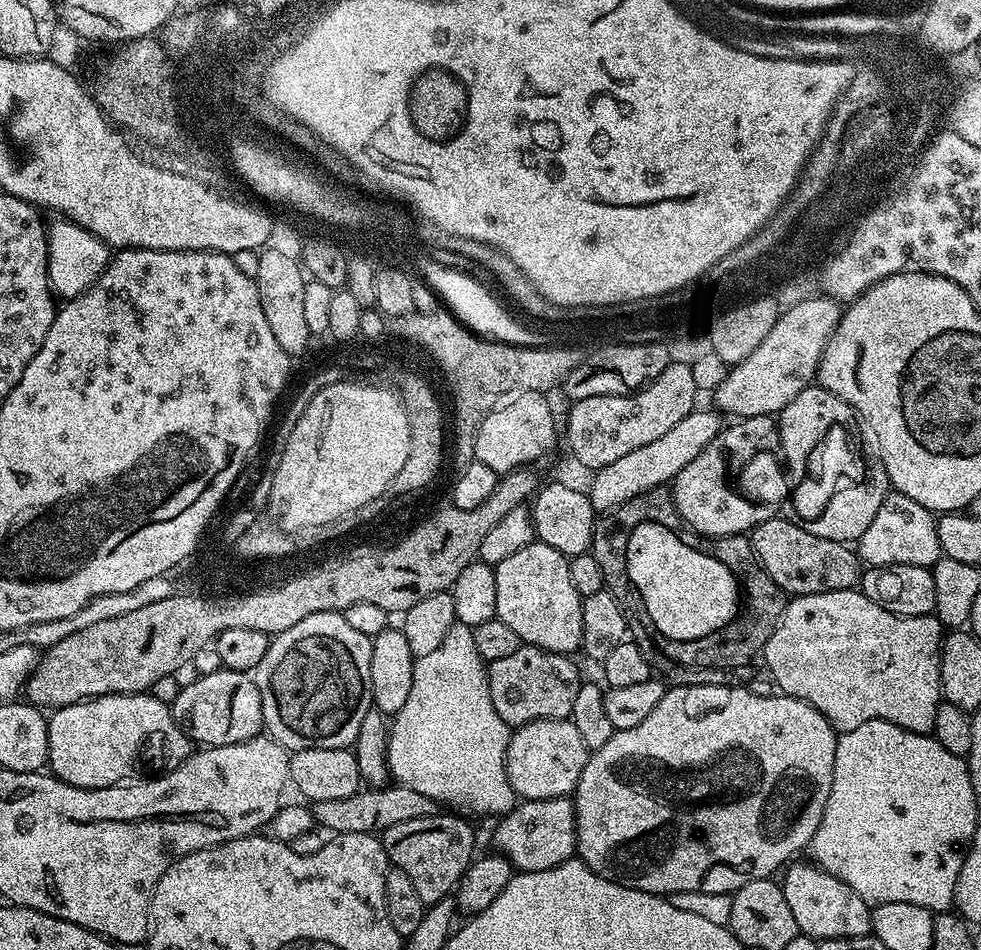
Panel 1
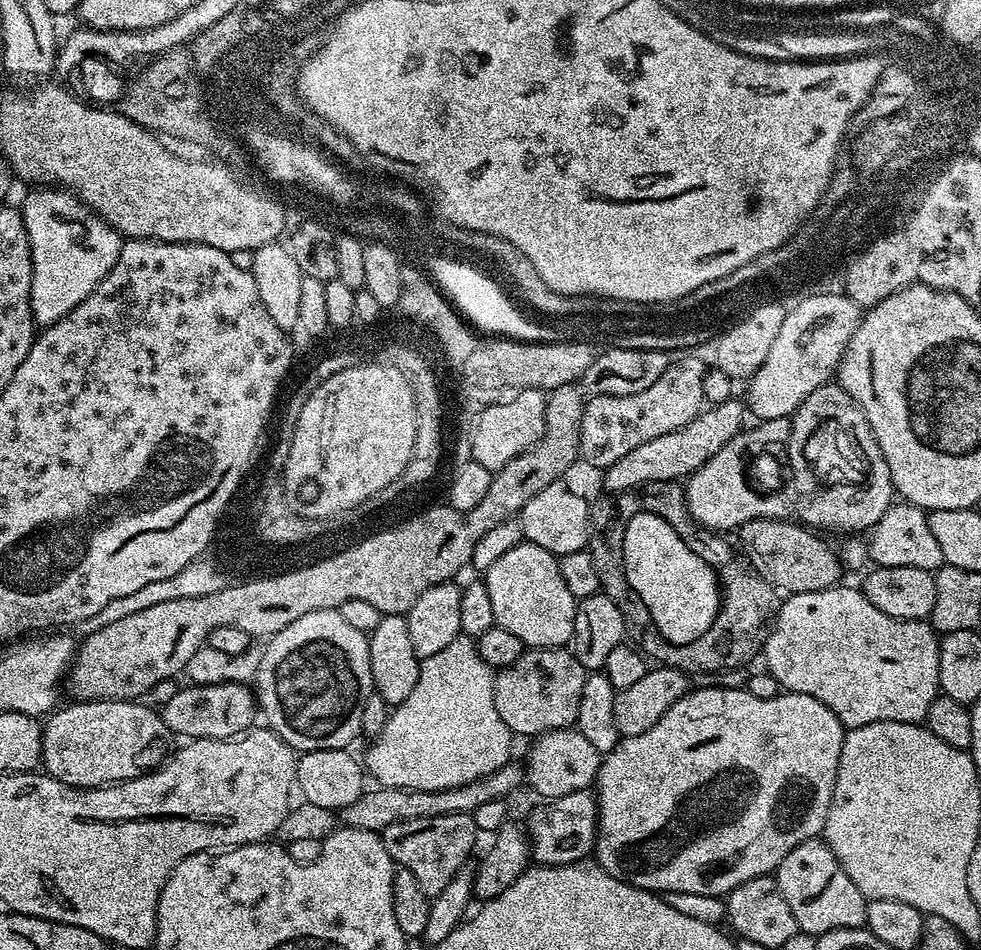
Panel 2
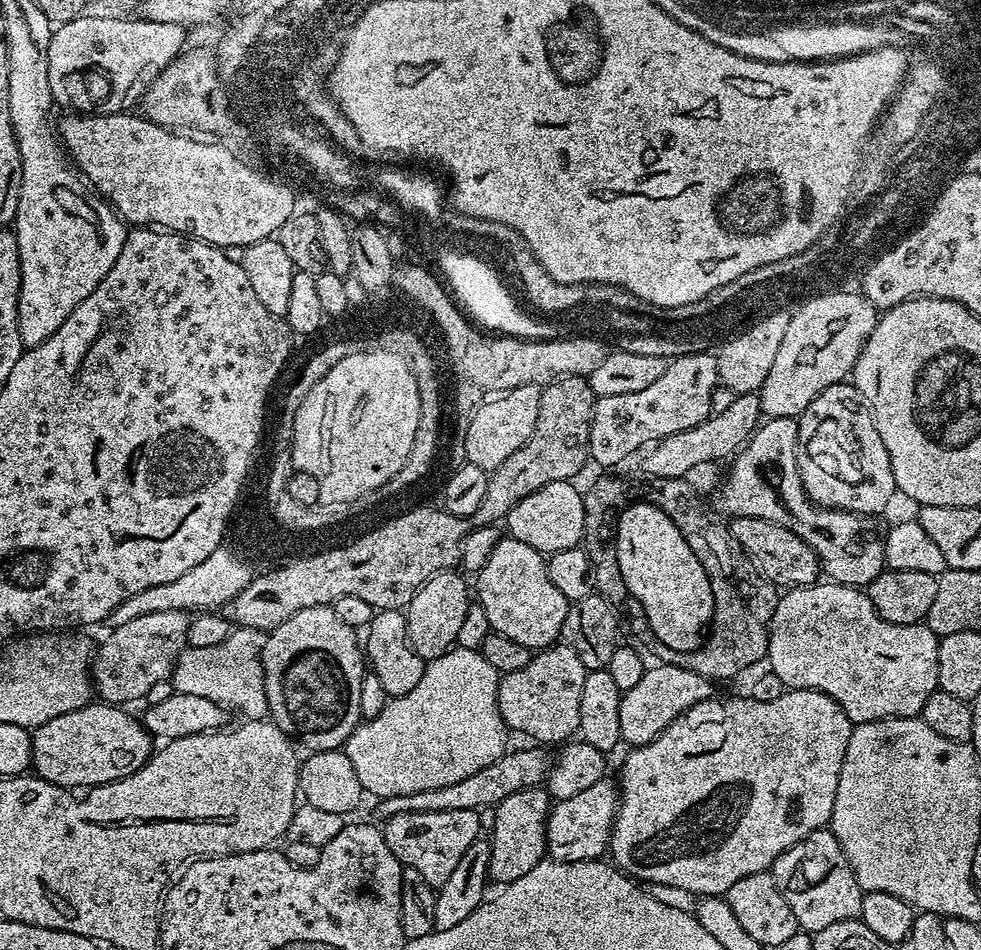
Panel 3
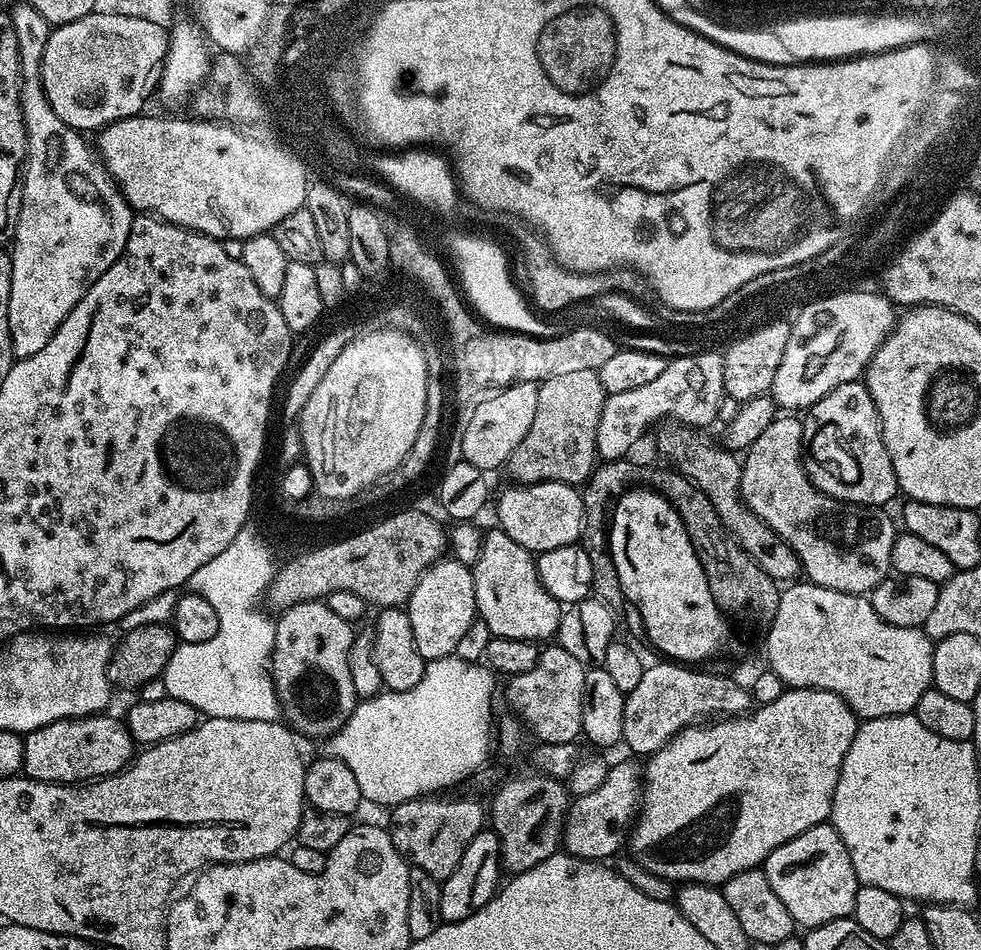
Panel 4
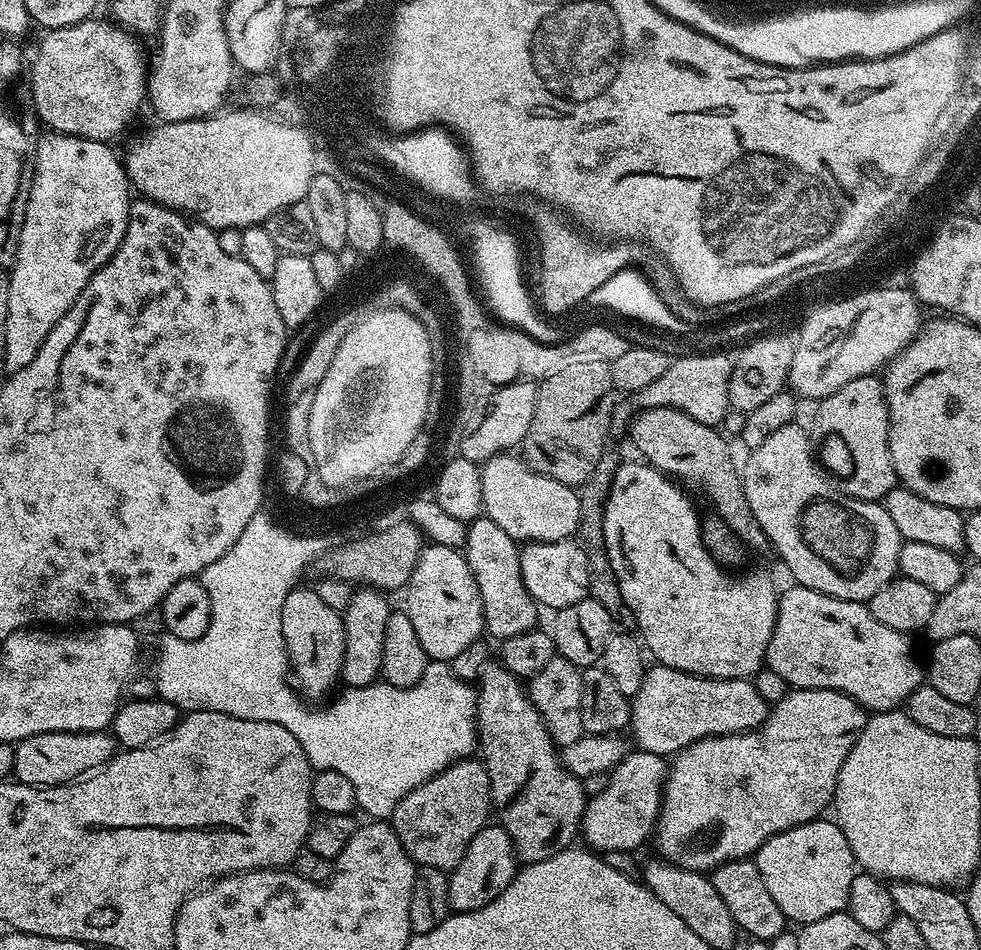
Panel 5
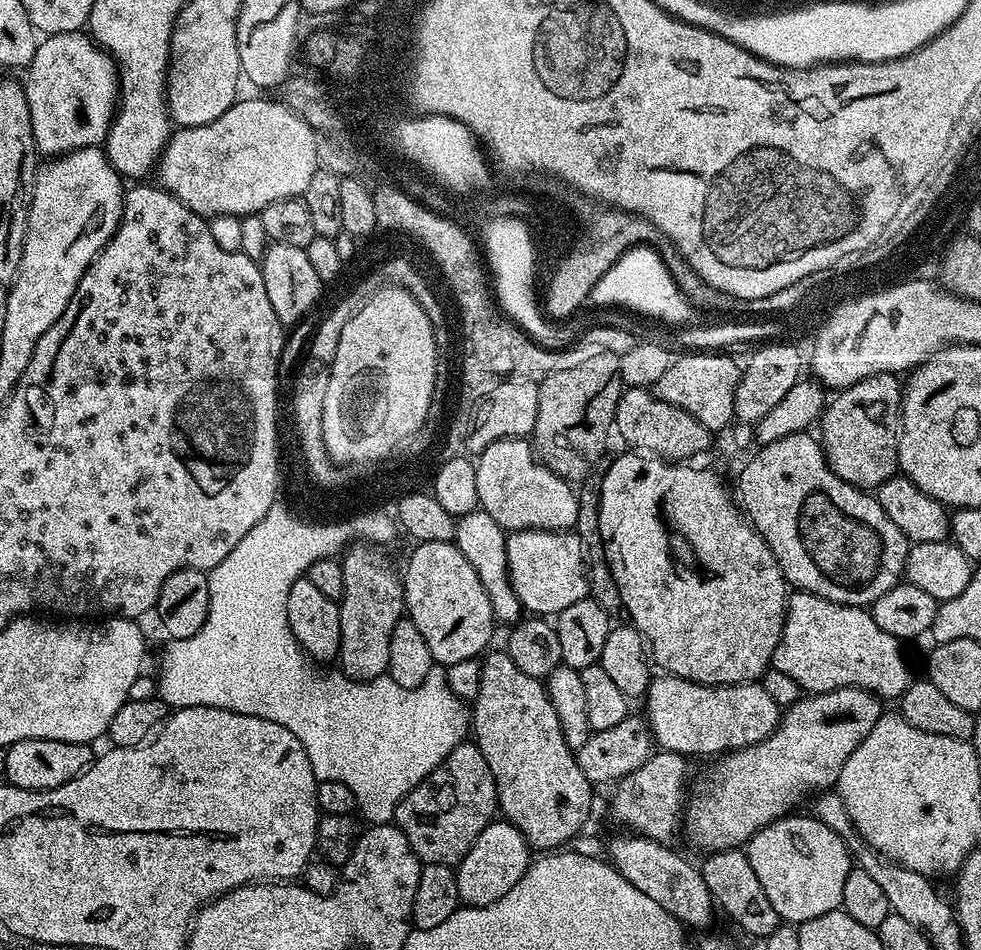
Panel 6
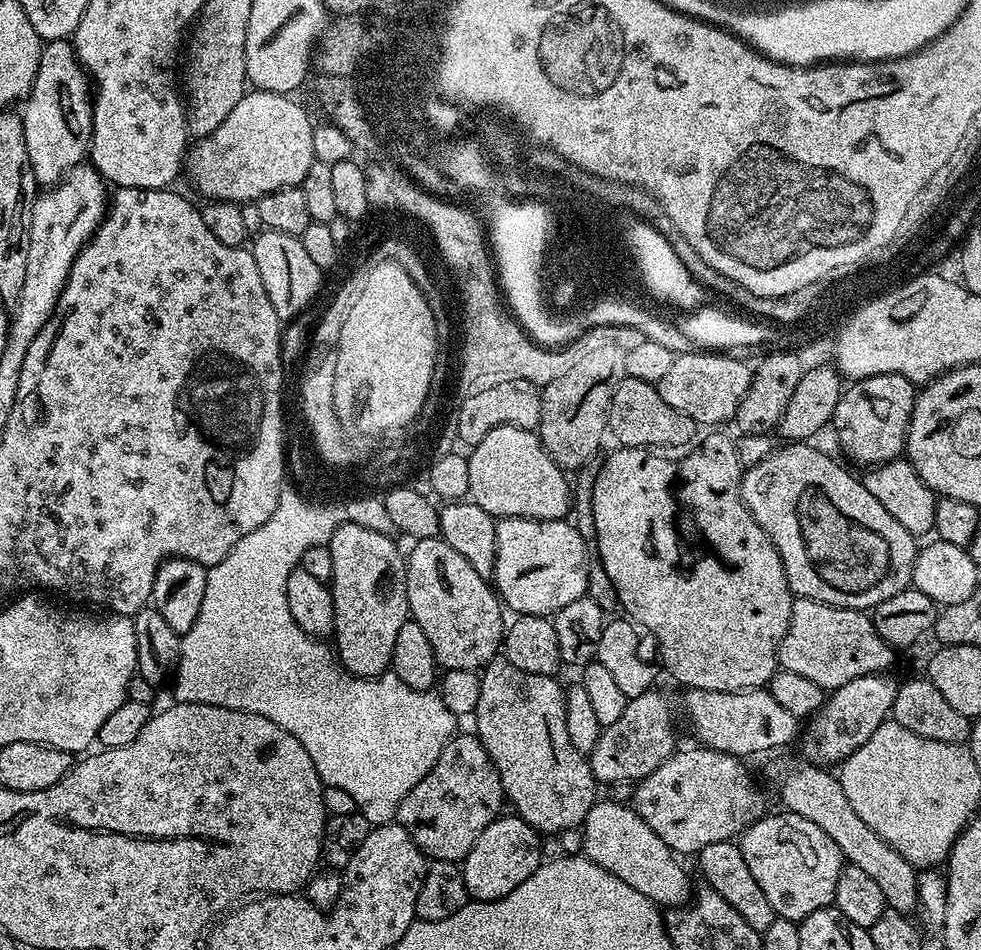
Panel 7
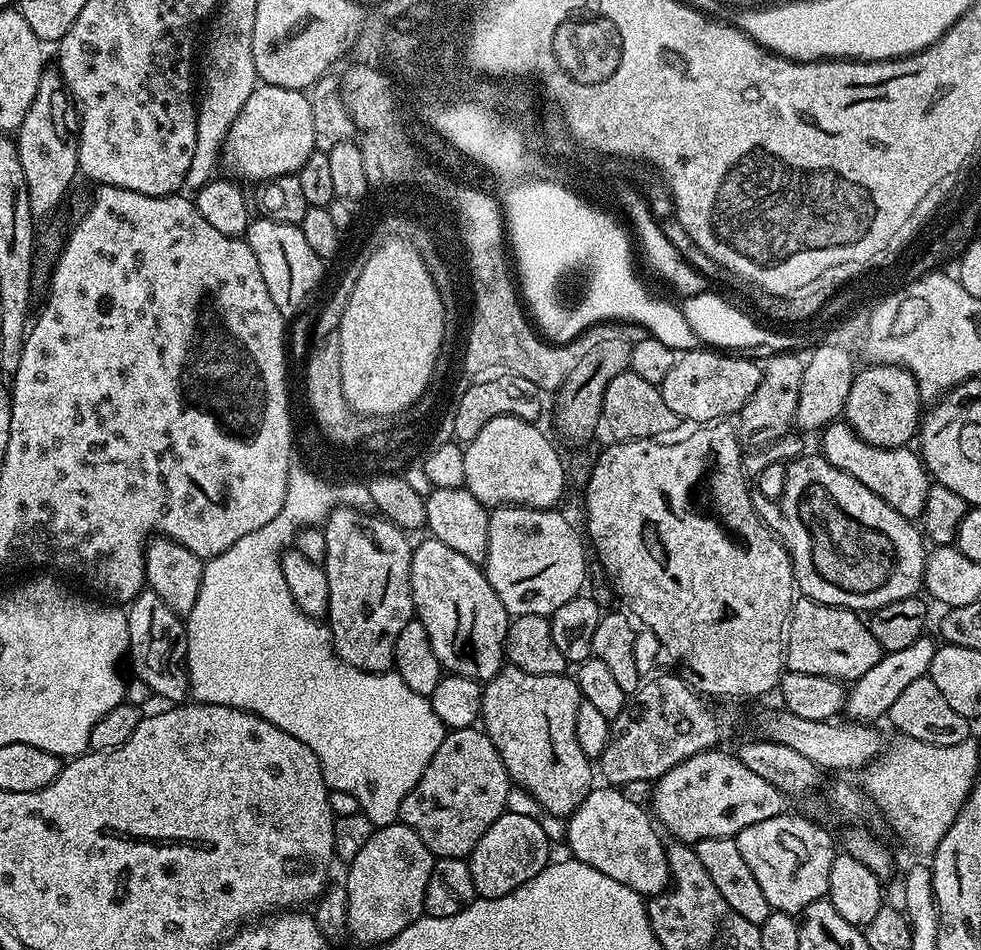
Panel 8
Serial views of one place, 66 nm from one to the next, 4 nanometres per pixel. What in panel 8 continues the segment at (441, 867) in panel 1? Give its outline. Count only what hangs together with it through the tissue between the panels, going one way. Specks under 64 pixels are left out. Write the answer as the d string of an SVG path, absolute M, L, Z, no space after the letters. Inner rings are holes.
M479 727L453 728L430 758L426 774L400 804L399 819L439 858L467 858L478 838L506 811L508 771L494 742Z

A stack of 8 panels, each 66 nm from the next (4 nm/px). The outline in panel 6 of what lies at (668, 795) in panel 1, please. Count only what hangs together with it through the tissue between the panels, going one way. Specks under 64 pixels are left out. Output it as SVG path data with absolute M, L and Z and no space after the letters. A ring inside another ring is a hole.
M835 688L829 692L818 692L815 694L804 694L799 697L793 704L783 709L780 724L773 732L770 733L762 742L758 742L754 746L746 746L739 748L736 752L725 752L715 761L716 764L712 768L712 773L705 780L700 780L691 785L690 791L686 796L686 803L682 813L682 836L688 839L696 848L701 848L701 853L721 852L722 850L730 850L731 848L740 848L747 845L749 838L758 830L762 830L770 822L780 820L784 816L789 815L808 795L819 794L835 789L840 782L842 774L842 766L846 766L846 758L850 758L850 754L854 754L854 750L858 750L858 742L862 742L862 738L866 738L866 734L870 734L870 730L874 730L874 722L878 722L878 718L882 715L881 697L867 692L861 688Z

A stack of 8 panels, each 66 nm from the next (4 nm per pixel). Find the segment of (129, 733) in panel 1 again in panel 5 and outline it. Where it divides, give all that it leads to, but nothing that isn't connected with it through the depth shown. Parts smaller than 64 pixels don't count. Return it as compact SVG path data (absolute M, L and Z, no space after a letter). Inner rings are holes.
M107 731L47 732L34 734L15 745L12 776L35 788L53 788L73 783L101 768L112 759L118 745Z

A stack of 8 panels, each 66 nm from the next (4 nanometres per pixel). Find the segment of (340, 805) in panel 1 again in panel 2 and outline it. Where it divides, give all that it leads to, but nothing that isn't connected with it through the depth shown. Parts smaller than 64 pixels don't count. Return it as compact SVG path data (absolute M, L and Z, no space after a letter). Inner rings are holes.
M509 762L502 765L494 774L476 781L475 784L463 784L457 788L446 790L414 790L413 788L373 787L365 790L358 802L350 802L350 806L339 809L338 816L343 827L357 828L367 832L383 834L386 826L394 826L394 822L406 822L410 818L438 818L442 814L476 814L479 808L508 796L519 784L525 783L524 769L519 763Z

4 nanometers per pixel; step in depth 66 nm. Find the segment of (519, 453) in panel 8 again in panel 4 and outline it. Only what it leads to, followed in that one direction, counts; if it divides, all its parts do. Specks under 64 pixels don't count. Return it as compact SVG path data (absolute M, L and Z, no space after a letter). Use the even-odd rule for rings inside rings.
M562 482L516 484L496 500L496 520L504 532L527 552L539 554L577 543L584 529L584 498L573 485Z

